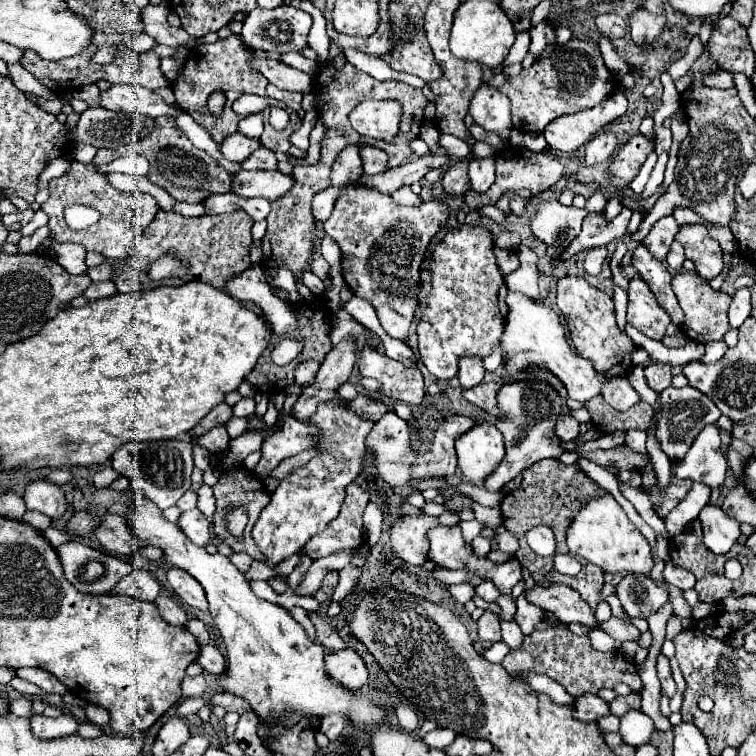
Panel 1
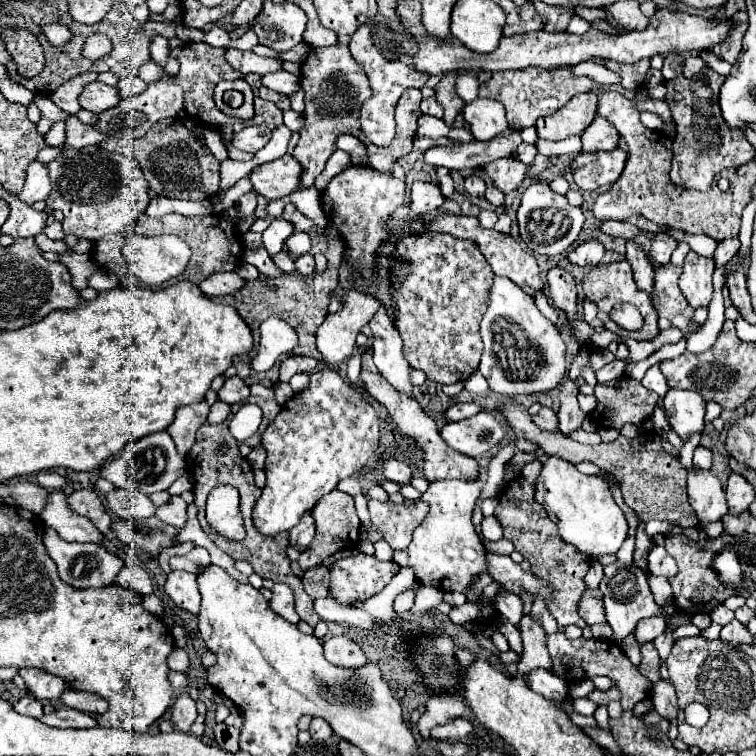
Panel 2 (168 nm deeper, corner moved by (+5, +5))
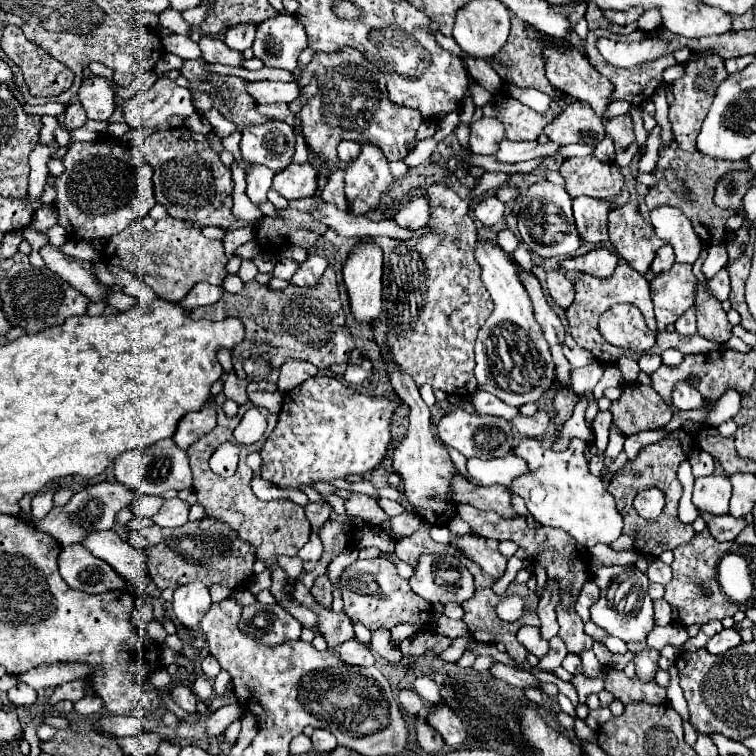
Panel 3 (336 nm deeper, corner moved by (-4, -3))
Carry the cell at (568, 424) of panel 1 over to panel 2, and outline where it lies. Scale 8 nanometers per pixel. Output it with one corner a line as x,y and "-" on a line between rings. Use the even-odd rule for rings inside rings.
542,408
538,414
532,416
532,422
536,426
540,426
542,430
558,432
558,418
556,418
556,412
552,408

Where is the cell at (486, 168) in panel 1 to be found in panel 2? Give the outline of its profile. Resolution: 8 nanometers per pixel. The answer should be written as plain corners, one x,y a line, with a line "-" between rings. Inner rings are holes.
470,176
470,178
466,178
466,192
468,192
470,196
484,196
486,184
482,182
482,178

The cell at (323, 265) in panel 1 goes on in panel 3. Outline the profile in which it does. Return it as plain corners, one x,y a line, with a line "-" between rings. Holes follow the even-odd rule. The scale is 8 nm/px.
313,254
313,256
309,256
301,264
301,268
295,272
295,276
291,278
291,282
297,284
297,286
315,286
321,280
321,276
327,270
327,266
329,264
327,264
327,260
323,256

